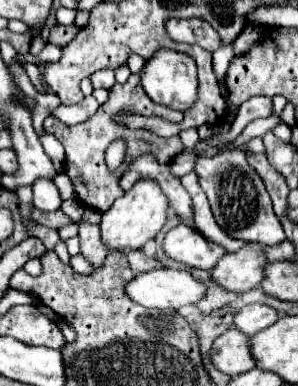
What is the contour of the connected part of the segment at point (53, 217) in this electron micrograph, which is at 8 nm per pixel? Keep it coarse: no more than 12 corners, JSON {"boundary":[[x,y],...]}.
{"boundary":[[62,209],[30,213],[34,225],[60,229],[74,223]]}

